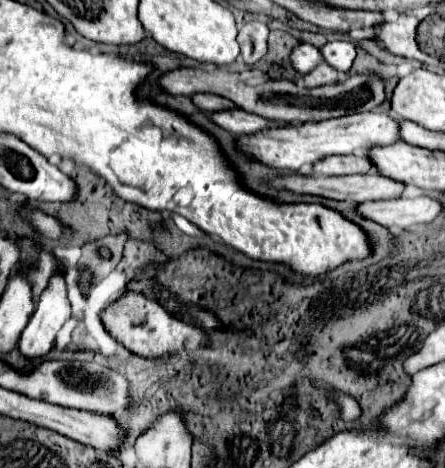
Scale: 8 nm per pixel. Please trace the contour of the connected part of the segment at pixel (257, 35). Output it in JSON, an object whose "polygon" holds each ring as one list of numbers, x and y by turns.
{"polygon":[[248,22,238,32,236,40,242,50,242,62,252,66,268,52,268,26,262,22]]}

